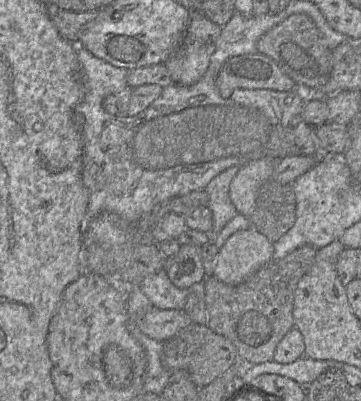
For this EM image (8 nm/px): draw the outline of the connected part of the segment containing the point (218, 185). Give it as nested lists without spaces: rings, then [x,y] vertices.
[[[235,165],[214,177],[205,191],[209,197],[208,207],[213,214],[212,240],[238,211],[230,199],[230,184],[244,165]]]

